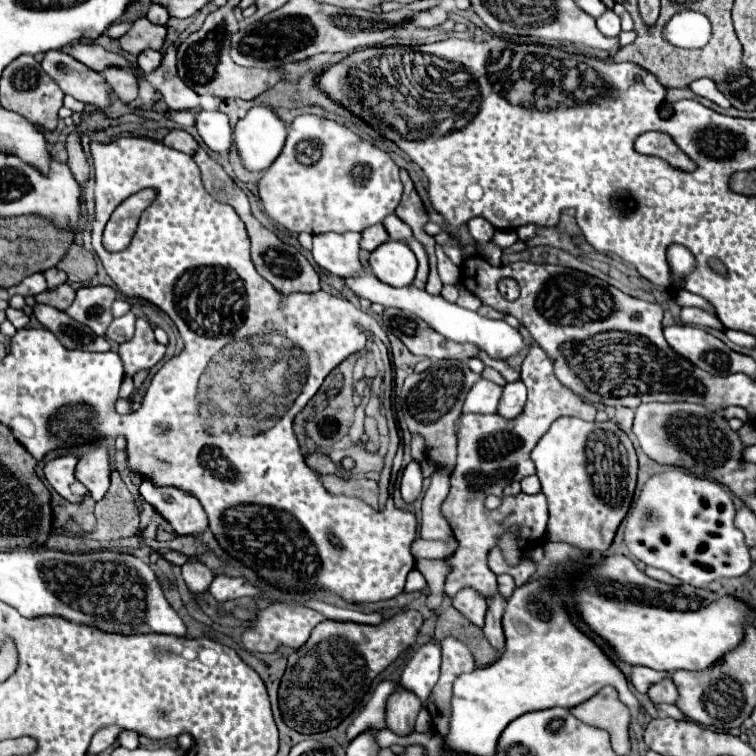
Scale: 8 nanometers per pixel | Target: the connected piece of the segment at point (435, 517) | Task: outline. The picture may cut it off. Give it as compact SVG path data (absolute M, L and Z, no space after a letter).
M434 472L432 484L422 498L422 522L420 522L420 538L426 540L452 540L452 530L444 516L440 514L440 504L448 494L448 474Z

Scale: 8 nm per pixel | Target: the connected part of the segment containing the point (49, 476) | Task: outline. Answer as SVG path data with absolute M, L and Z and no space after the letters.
M68 454L68 456L56 458L56 460L52 460L52 462L48 462L44 466L46 480L68 502L82 502L82 498L88 492L86 486L82 482L78 482L78 478L74 476L76 462L78 462L78 458L72 456L72 454Z

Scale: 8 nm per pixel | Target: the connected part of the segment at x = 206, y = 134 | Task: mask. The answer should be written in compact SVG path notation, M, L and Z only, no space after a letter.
M200 110L196 114L196 130L212 152L220 154L222 158L228 158L232 150L232 128L226 114L214 110Z

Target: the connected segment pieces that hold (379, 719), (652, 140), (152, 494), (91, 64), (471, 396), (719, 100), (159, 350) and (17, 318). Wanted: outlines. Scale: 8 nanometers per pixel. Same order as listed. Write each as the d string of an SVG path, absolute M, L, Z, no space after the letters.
M384 680L384 682L378 684L378 688L374 690L374 694L368 700L366 708L350 724L350 728L348 728L348 740L352 740L354 736L358 736L360 732L370 730L370 728L380 728L380 730L386 728L386 724L384 724L384 702L394 692L392 690L394 686L398 686L398 684L396 682L388 682L388 680Z
M646 132L642 136L638 136L638 140L634 142L634 148L640 154L648 154L648 156L658 156L664 158L666 162L670 162L672 166L692 172L694 168L698 168L694 164L694 160L690 160L676 144L674 140L670 140L670 136L666 136L664 132Z
M142 480L140 494L176 534L194 536L196 530L208 528L208 518L194 496L176 488L154 488L148 480Z
M74 42L68 46L68 54L72 54L72 58L78 58L82 64L86 64L88 68L102 72L104 66L126 66L132 68L130 62L118 54L112 54L108 50L104 50L98 44L82 44L82 42Z
M480 380L468 392L462 414L494 414L498 412L500 396L502 396L502 388L498 384Z
M698 78L690 84L690 90L696 94L696 96L702 96L702 98L708 98L712 100L714 104L718 104L720 108L730 108L730 102L728 98L716 88L716 84L710 80L710 78Z
M142 318L136 320L134 338L118 346L118 356L124 362L126 374L136 374L144 368L156 366L164 358L164 352L166 352L166 346L154 340L152 326Z
M8 308L8 310L6 310L6 316L8 316L8 320L16 326L16 330L22 330L22 328L28 324L28 316L26 316L22 310Z

